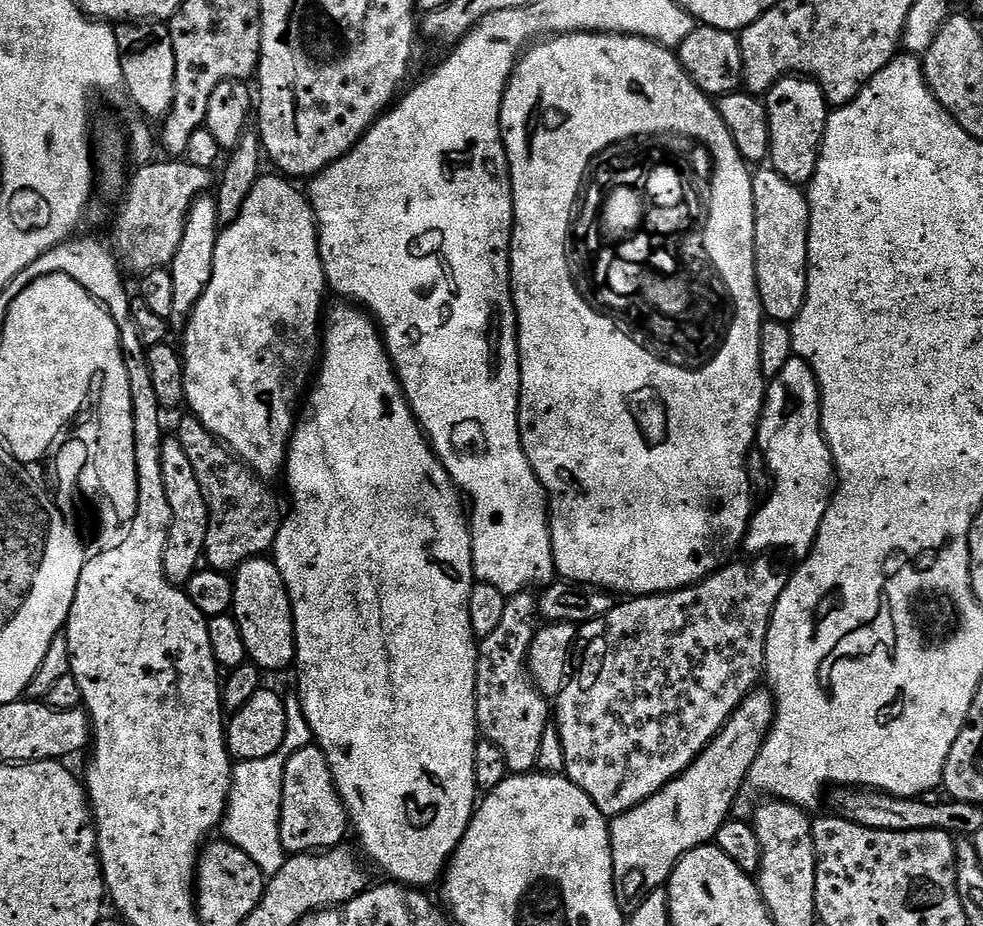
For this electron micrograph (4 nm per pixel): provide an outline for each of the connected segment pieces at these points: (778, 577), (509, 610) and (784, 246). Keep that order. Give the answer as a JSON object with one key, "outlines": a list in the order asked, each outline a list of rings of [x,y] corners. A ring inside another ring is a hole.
{"outlines":[[[[752,558],[749,564],[732,564],[712,573],[707,580],[692,584],[689,588],[679,588],[677,592],[662,592],[658,596],[638,596],[625,599],[625,604],[617,603],[602,618],[589,624],[579,625],[578,644],[584,647],[584,657],[580,669],[564,685],[560,695],[554,700],[554,726],[562,738],[562,750],[566,754],[564,772],[598,806],[598,810],[609,818],[621,816],[626,810],[646,802],[662,786],[669,784],[674,777],[682,775],[696,761],[696,756],[706,750],[706,746],[726,726],[726,722],[738,710],[738,706],[761,683],[765,675],[764,651],[768,627],[772,621],[772,611],[776,599],[782,594],[790,572],[780,564],[771,564],[768,558]]],[[[525,590],[508,597],[499,626],[491,634],[483,636],[476,650],[476,726],[483,739],[494,742],[494,746],[502,750],[506,766],[512,774],[523,774],[536,768],[542,734],[546,734],[550,726],[549,701],[536,689],[528,672],[528,651],[538,627],[538,600],[532,594]]],[[[771,168],[757,169],[752,185],[758,294],[767,319],[791,322],[802,310],[808,289],[808,197],[801,185],[786,182],[782,174]]]]}

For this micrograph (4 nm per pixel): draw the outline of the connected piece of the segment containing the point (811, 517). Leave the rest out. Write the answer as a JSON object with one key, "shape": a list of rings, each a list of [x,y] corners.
{"shape":[[[793,358],[786,362],[786,366],[782,366],[782,374],[778,374],[767,385],[764,409],[760,412],[760,427],[756,429],[756,444],[760,455],[768,463],[769,473],[774,474],[774,483],[767,493],[769,496],[765,498],[764,505],[761,508],[759,505],[748,521],[743,551],[752,552],[748,554],[768,554],[771,548],[781,548],[784,552],[793,552],[796,558],[803,558],[814,546],[816,535],[822,526],[822,518],[828,509],[828,501],[834,491],[832,452],[820,425],[820,383],[806,361]]]}

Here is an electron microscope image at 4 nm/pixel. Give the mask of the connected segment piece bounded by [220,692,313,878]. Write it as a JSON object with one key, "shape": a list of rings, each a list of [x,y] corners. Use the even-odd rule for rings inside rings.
{"shape":[[[287,693],[284,699],[286,706],[286,736],[282,746],[268,758],[258,760],[239,761],[232,772],[231,794],[228,796],[228,806],[221,821],[221,835],[232,845],[238,846],[248,858],[253,859],[265,877],[271,878],[278,871],[288,857],[288,853],[281,844],[281,804],[282,779],[285,777],[285,766],[291,754],[310,744],[312,731],[306,722],[297,693]]]}

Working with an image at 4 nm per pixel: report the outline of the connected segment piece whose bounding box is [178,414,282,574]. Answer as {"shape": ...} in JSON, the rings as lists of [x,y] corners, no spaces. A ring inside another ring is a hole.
{"shape":[[[184,414],[180,418],[178,439],[182,442],[182,450],[186,450],[186,455],[190,457],[194,474],[198,474],[198,486],[202,486],[208,507],[203,559],[207,567],[228,574],[247,560],[255,560],[273,551],[282,523],[282,508],[280,512],[279,502],[268,489],[271,487],[216,437],[211,436],[197,416]]]}

